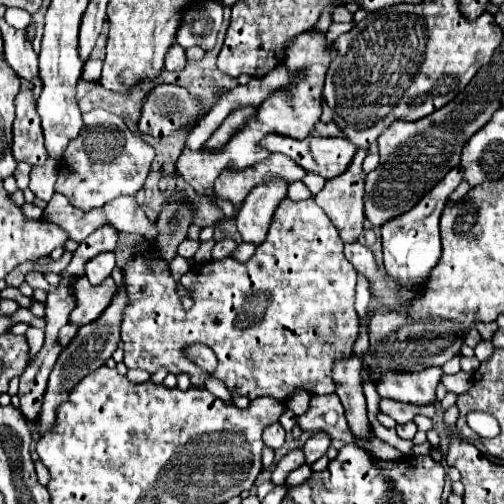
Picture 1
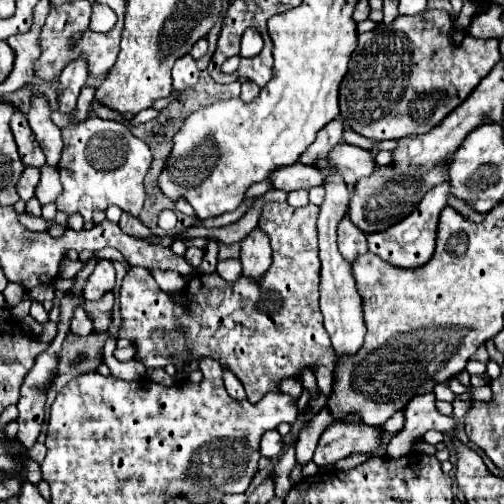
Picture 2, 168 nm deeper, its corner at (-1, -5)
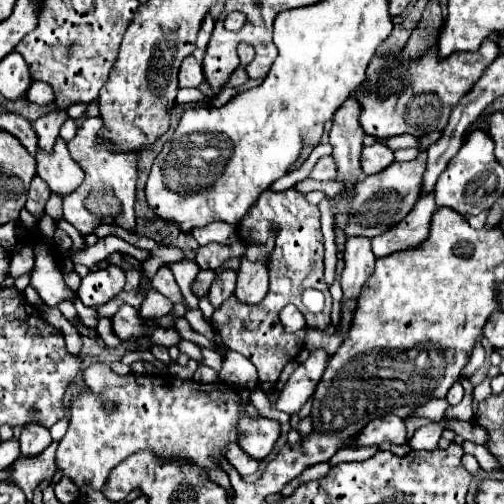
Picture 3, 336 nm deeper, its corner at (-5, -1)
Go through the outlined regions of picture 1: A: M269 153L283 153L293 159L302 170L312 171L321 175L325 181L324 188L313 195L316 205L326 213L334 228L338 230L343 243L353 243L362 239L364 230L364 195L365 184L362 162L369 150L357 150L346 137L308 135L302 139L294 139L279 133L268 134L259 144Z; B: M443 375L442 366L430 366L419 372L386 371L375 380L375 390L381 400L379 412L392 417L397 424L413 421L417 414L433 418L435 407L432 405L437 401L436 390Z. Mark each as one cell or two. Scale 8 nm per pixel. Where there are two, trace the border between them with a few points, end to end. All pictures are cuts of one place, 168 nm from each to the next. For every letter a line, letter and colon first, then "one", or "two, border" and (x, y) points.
A: two, border (356, 149), (346, 168), (339, 174), (326, 180)
B: two, border (381, 398), (388, 397), (398, 401), (423, 405), (431, 404)

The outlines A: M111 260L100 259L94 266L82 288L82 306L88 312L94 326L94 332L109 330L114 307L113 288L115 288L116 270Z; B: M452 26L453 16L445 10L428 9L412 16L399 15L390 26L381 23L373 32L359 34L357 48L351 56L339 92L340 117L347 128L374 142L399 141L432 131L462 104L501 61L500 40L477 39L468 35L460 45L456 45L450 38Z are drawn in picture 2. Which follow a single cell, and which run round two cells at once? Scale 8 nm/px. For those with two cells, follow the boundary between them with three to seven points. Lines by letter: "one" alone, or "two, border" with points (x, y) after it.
A: two, border (111, 292), (107, 291), (99, 299), (82, 301)
B: one

